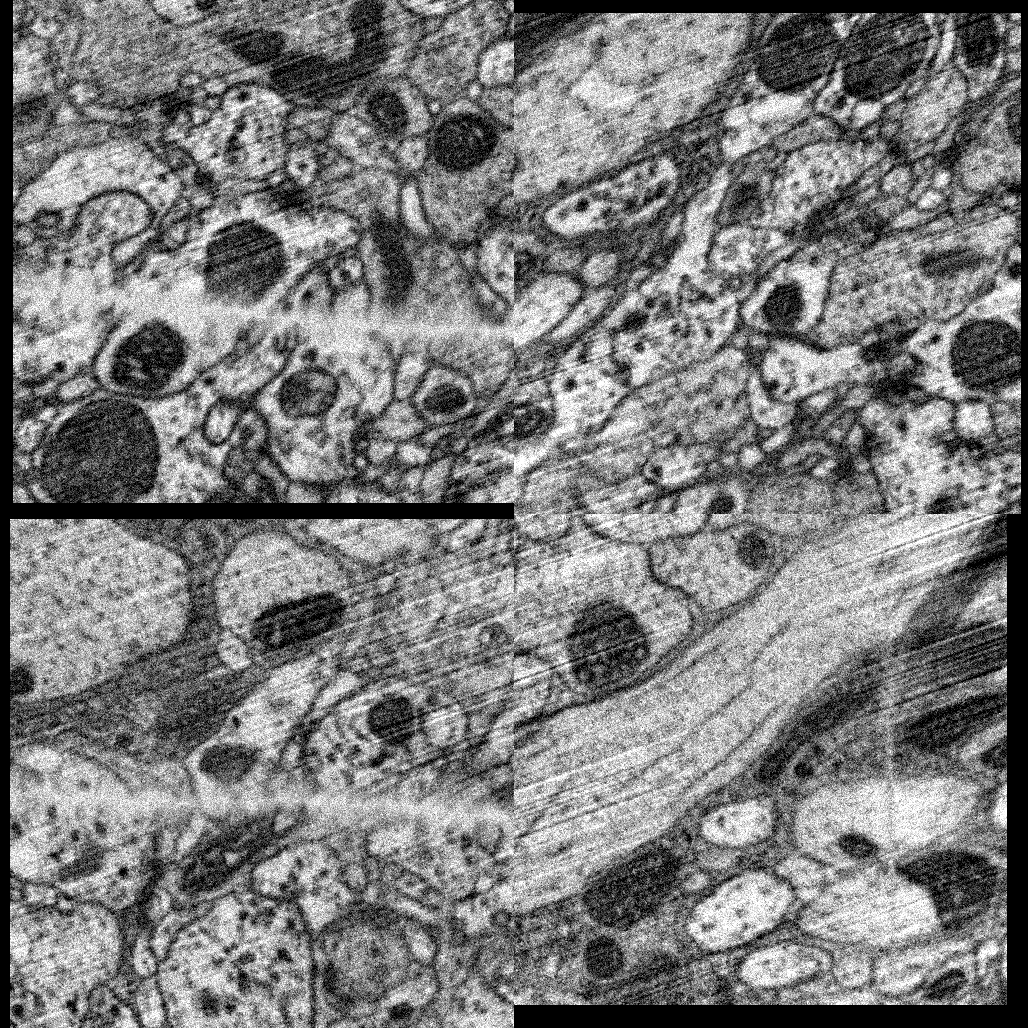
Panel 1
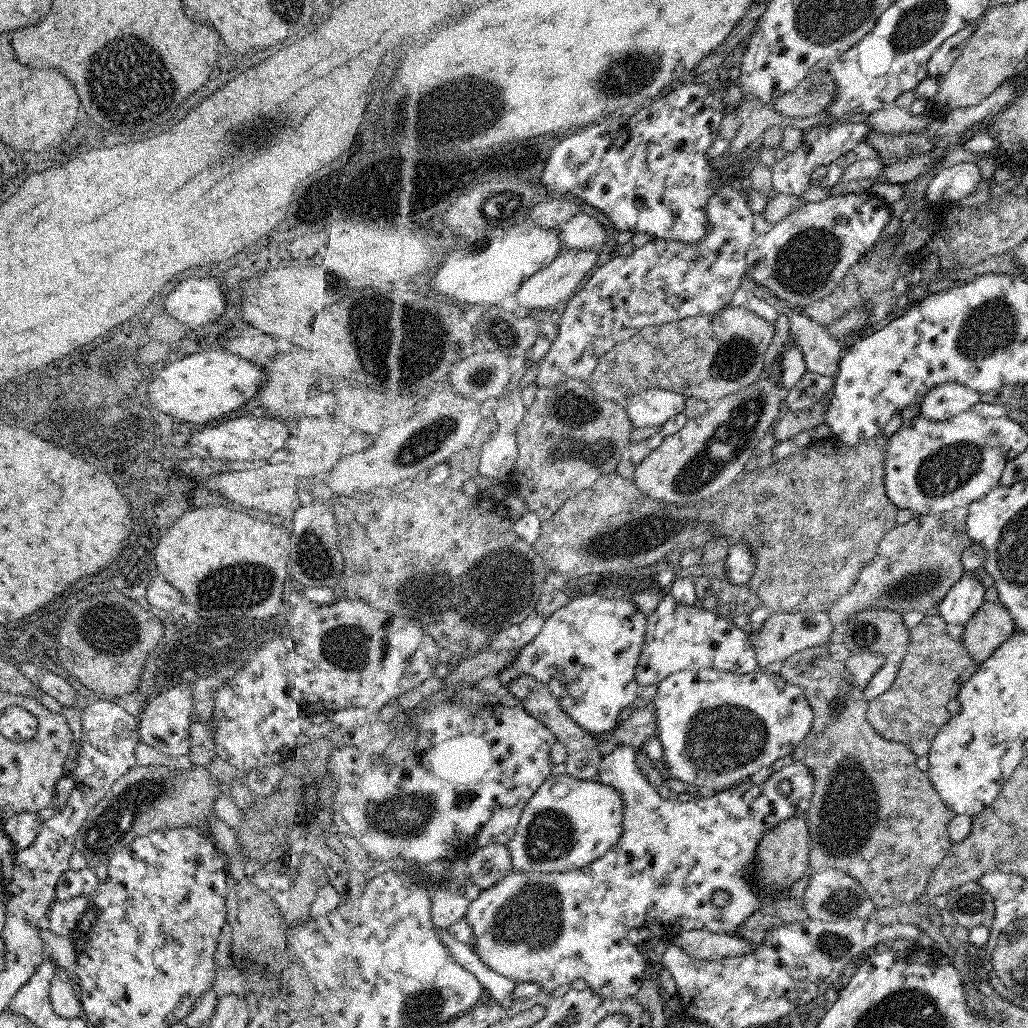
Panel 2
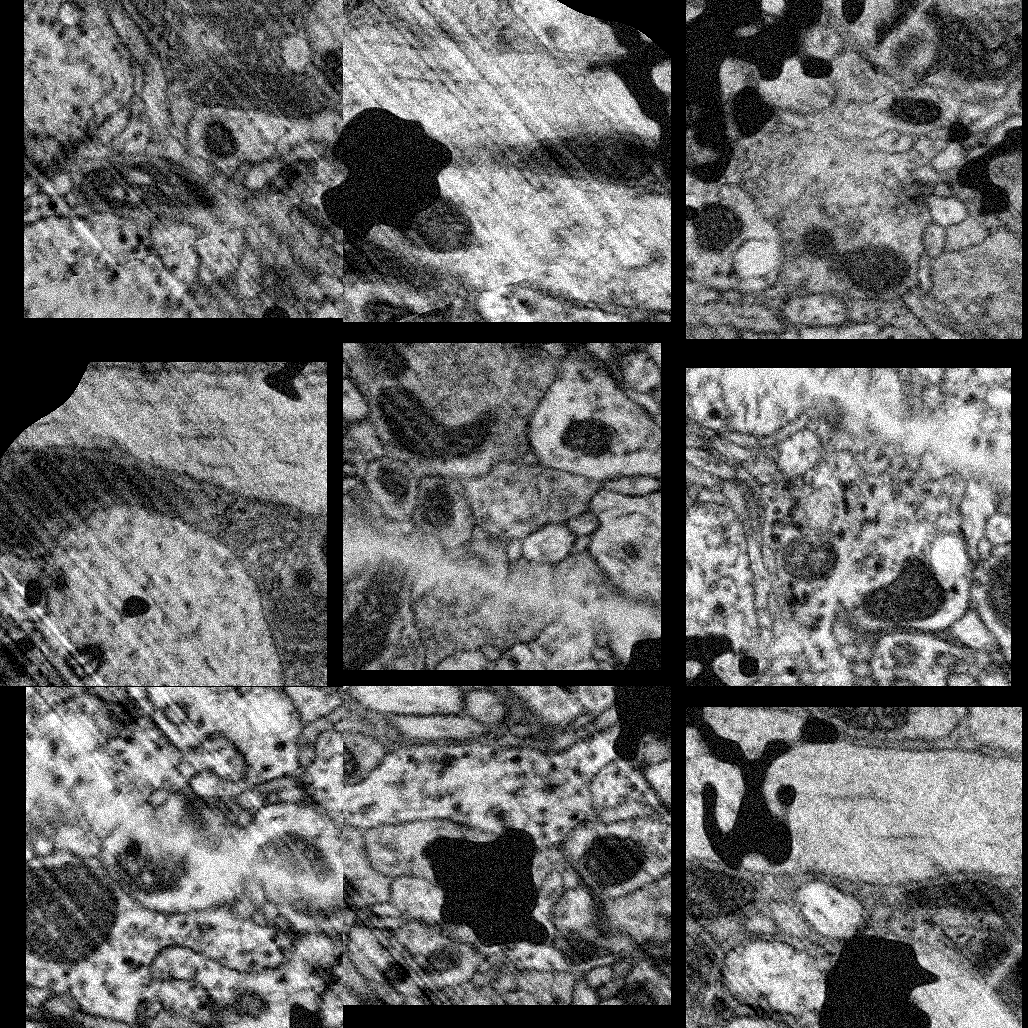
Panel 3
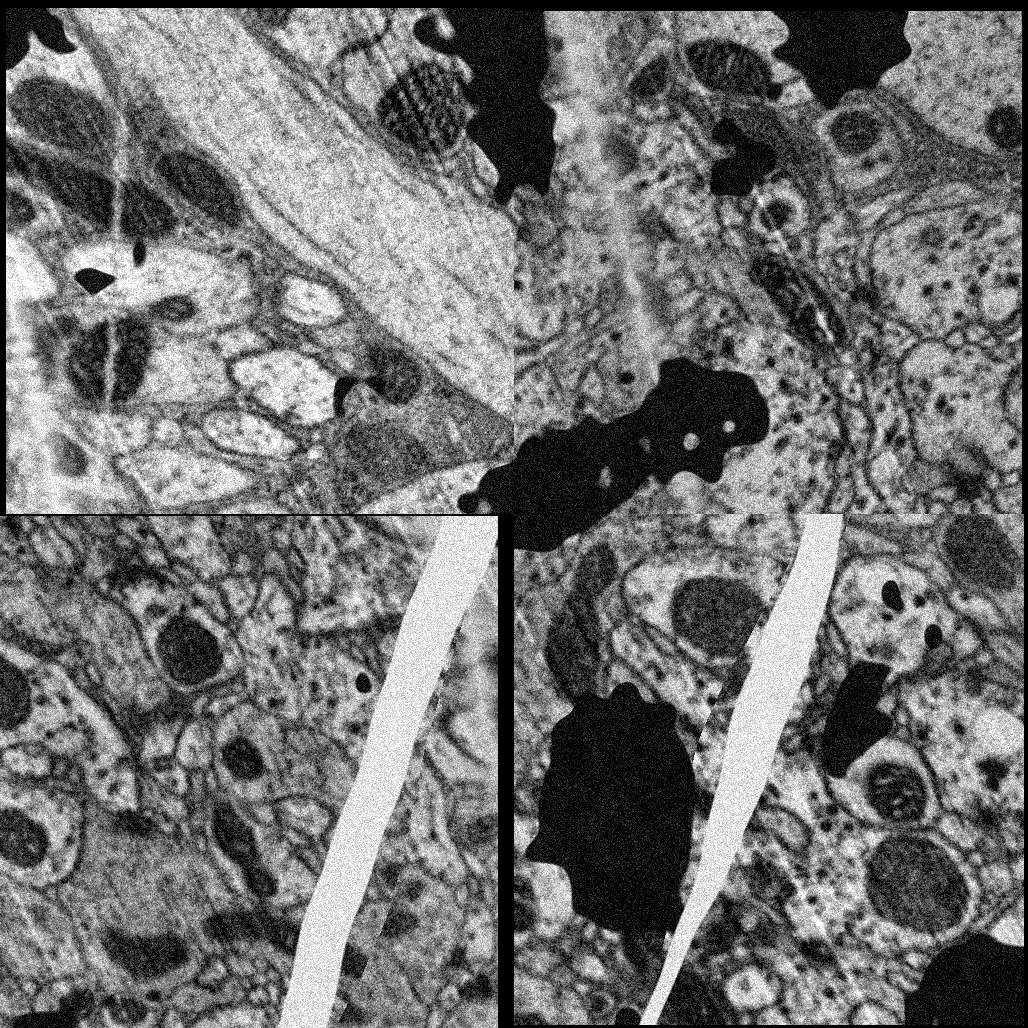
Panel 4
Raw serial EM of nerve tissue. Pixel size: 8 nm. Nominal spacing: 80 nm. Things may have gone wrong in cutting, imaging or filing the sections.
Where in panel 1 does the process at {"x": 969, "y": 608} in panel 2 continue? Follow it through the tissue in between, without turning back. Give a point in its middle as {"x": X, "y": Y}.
{"x": 502, "y": 64}

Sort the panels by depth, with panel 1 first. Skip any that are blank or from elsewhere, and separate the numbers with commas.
1, 3, 4, 2

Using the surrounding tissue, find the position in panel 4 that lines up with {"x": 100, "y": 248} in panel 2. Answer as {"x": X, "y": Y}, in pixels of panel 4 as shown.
{"x": 429, "y": 269}

